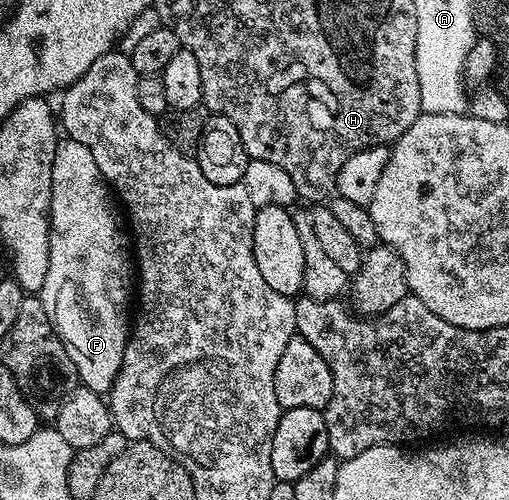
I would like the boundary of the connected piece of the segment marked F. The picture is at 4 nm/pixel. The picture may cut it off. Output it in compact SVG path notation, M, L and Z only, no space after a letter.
M70 138L60 139L53 158L49 274L45 274L41 299L51 325L63 339L69 358L77 370L79 384L100 394L110 393L117 378L117 370L121 370L129 335L129 309L133 304L132 297L131 300L127 297L127 291L133 288L133 252L129 247L128 229L121 216L119 221L115 204L117 208L116 197L103 179L101 170L97 170L93 154L89 154L81 142Z

